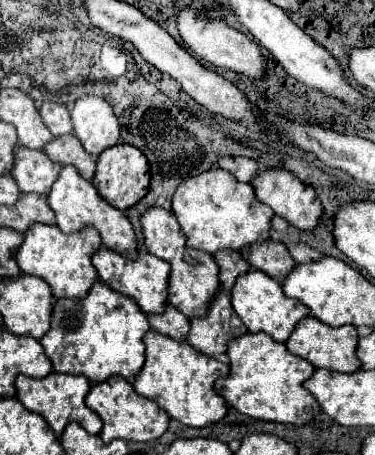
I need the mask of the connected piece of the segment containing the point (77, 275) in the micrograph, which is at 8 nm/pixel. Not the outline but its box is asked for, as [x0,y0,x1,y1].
[18,224,102,298]

